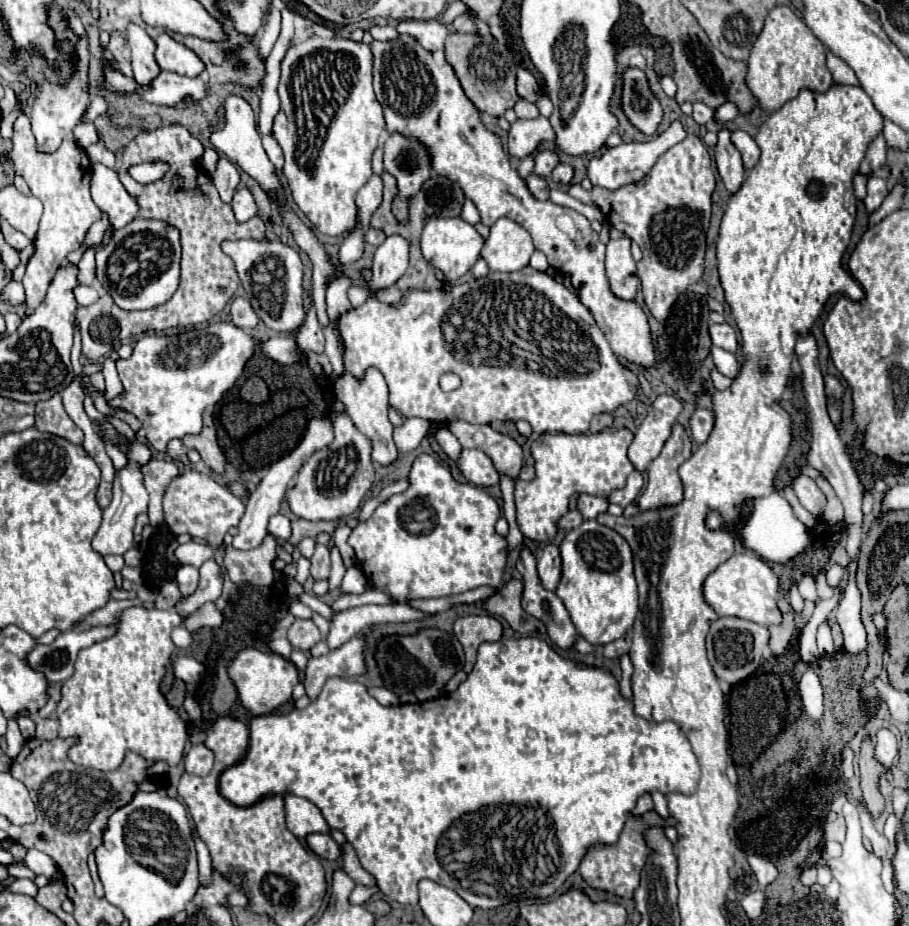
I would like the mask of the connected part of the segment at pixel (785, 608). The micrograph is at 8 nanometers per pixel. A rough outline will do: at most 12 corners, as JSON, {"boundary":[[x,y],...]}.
{"boundary":[[781,596],[783,622],[771,626],[769,646],[775,656],[785,652],[795,632],[795,612]]}

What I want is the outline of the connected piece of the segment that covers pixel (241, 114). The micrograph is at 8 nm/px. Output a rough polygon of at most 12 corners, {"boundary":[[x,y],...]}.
{"boundary":[[225,100],[225,126],[213,146],[285,204],[285,188],[269,162],[251,106]]}

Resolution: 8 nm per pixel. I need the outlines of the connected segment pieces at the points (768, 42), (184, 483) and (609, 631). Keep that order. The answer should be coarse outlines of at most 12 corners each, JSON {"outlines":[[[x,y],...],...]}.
{"outlines":[[[775,6],[749,56],[747,86],[769,112],[833,84],[825,46]],[[185,472],[163,496],[173,534],[219,546],[245,504],[205,472]],[[585,520],[559,548],[557,596],[593,646],[637,614],[625,538]]]}

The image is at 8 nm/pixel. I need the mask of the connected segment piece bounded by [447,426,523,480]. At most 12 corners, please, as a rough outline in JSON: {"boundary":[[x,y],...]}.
{"boundary":[[447,426],[463,448],[483,450],[517,480],[523,450],[491,426]]}

